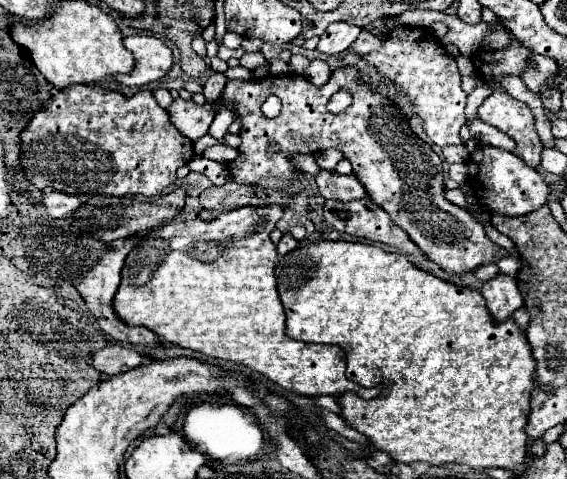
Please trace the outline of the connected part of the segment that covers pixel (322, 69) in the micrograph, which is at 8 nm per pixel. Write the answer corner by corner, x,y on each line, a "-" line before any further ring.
316,58
316,60
312,60
312,62
310,62
310,66
306,68
304,76
306,76
312,84
322,86
322,84
328,80
328,76
330,76
330,66
328,66
324,60

